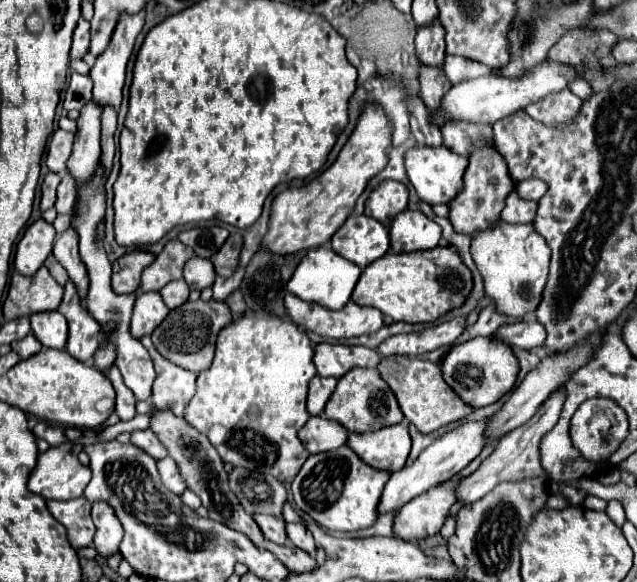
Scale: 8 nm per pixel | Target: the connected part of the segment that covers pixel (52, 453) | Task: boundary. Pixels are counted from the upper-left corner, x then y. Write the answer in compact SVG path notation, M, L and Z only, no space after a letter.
M64 443L62 447L50 447L46 453L40 453L28 479L28 489L32 493L60 501L76 499L84 493L92 479L92 471L70 453L72 445L74 443Z

